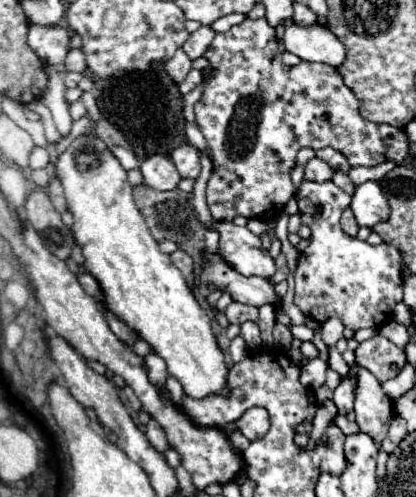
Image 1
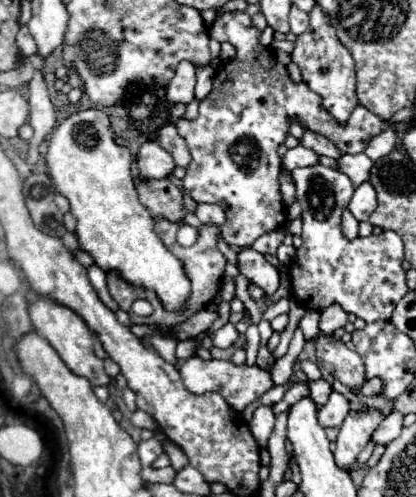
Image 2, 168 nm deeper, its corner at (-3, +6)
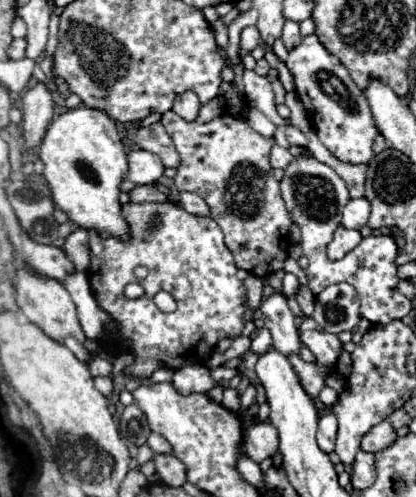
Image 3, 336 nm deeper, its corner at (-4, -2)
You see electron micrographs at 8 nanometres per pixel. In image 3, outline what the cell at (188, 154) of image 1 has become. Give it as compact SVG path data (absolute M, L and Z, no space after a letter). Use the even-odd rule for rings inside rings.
M160 122L150 124L148 128L140 128L136 132L134 142L136 142L138 148L148 150L148 152L160 156L164 166L170 166L170 168L178 166L178 152L174 148L170 136L166 136L166 130L162 128Z

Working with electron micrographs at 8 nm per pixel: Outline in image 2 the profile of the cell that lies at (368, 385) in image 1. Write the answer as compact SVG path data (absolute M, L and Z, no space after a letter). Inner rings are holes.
M319 334L315 338L317 360L335 380L343 382L351 394L359 394L361 386L367 382L365 362L357 356L355 350L349 350L341 340L333 336Z

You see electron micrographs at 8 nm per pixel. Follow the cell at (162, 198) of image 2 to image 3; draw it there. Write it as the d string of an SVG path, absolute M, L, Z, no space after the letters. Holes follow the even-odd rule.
M146 184L146 186L134 186L130 190L130 202L142 204L142 202L162 202L166 200L166 194L160 192L154 184Z

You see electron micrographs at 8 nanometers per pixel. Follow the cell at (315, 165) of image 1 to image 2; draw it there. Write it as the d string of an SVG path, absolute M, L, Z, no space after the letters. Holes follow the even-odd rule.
M297 146L297 148L291 148L285 152L285 156L281 158L283 160L283 168L285 170L295 170L295 168L301 168L301 166L315 166L319 164L319 156L305 148L305 146Z

